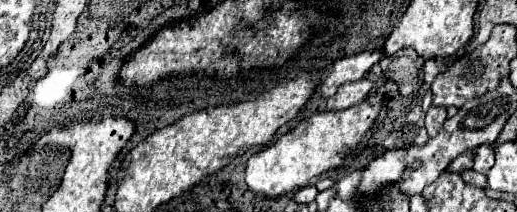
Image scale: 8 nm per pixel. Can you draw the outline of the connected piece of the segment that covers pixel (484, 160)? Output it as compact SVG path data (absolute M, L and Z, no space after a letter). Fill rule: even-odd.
M481 145L475 149L473 155L473 169L479 173L487 173L487 169L491 169L493 165L493 151L489 145Z

